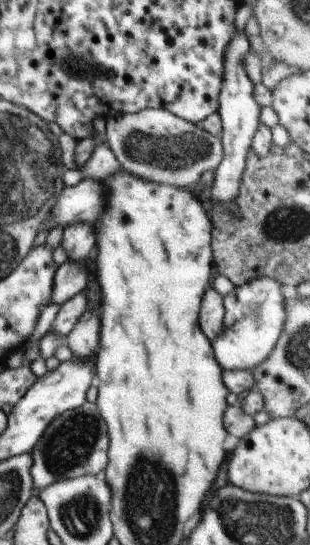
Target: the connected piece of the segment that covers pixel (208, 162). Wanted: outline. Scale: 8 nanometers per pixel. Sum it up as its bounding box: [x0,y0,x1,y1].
[106,108,224,190]

